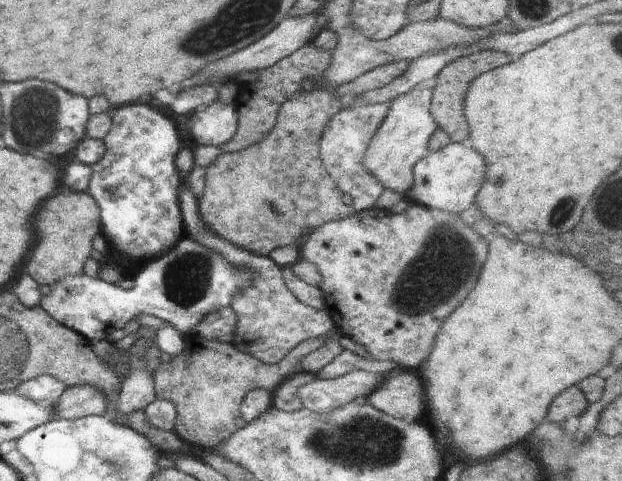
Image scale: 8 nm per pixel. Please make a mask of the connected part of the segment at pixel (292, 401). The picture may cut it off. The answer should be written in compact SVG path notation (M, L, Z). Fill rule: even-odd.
M300 372L286 378L279 387L273 390L273 407L287 412L295 412L305 405L300 403L298 391L304 385L313 383L319 378L315 372Z

